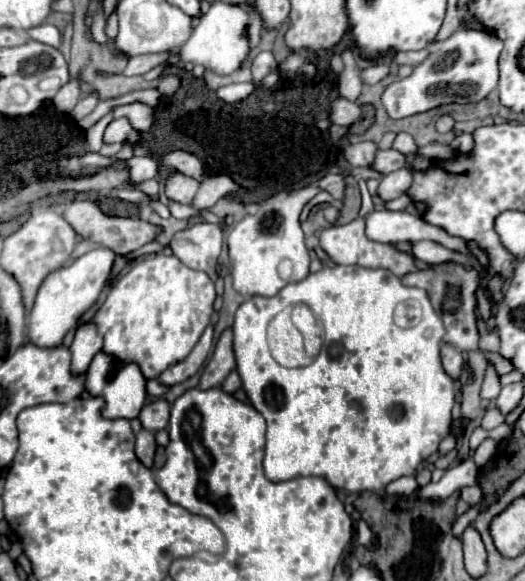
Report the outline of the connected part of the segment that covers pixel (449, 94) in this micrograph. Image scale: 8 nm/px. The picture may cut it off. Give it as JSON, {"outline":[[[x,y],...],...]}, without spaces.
{"outline":[[[461,28],[453,32],[439,46],[433,46],[429,56],[413,66],[413,72],[407,78],[399,78],[385,86],[381,102],[389,118],[399,120],[413,114],[421,114],[443,104],[467,104],[481,102],[491,90],[497,88],[499,68],[497,60],[503,50],[503,42],[489,32],[475,28]]]}

